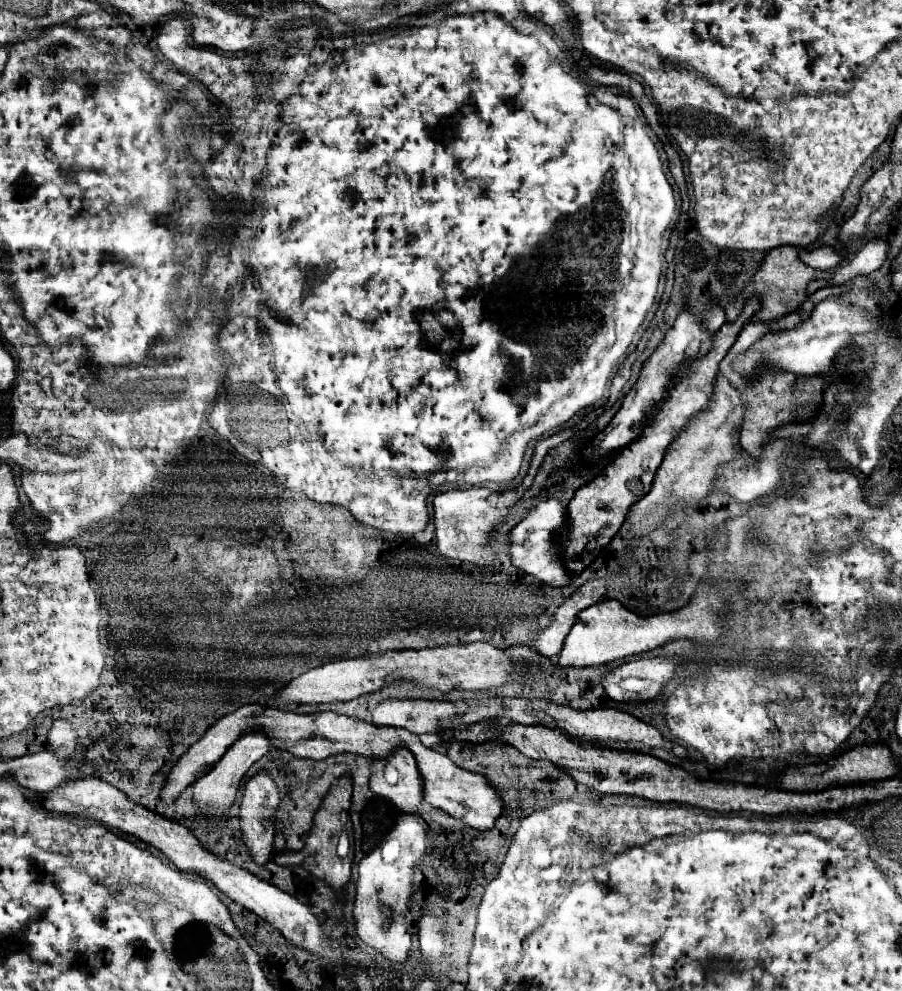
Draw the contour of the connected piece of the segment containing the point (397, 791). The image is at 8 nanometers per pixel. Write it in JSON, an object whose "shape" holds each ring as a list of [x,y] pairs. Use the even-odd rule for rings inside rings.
{"shape":[[[401,750],[401,752],[395,752],[395,756],[389,756],[387,760],[379,762],[373,770],[373,776],[375,776],[375,780],[379,780],[379,782],[369,784],[371,792],[375,796],[389,800],[395,808],[399,808],[401,812],[407,812],[407,814],[417,814],[421,810],[421,806],[423,806],[421,774],[409,752]],[[385,766],[393,766],[399,772],[399,782],[395,786],[385,782],[385,778],[383,778]]]}

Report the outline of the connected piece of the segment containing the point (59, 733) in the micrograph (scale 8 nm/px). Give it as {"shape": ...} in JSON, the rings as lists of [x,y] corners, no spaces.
{"shape":[[[53,720],[47,740],[53,746],[55,754],[63,756],[63,758],[69,758],[77,748],[77,732],[75,732],[73,724],[67,720]]]}

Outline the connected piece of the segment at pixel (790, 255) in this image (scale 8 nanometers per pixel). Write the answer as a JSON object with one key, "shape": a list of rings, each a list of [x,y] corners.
{"shape":[[[779,246],[775,250],[769,250],[769,254],[763,260],[761,270],[753,276],[753,282],[743,292],[743,294],[753,294],[761,302],[761,308],[751,316],[749,322],[769,324],[769,322],[775,322],[775,320],[787,316],[789,312],[797,312],[799,306],[807,300],[807,284],[815,278],[825,278],[825,276],[823,274],[819,276],[817,270],[803,264],[797,258],[795,246]]]}

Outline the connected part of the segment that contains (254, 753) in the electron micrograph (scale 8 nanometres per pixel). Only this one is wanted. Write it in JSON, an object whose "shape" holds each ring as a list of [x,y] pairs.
{"shape":[[[259,728],[257,730],[251,730],[251,732],[243,732],[239,736],[239,740],[227,748],[227,752],[223,754],[223,758],[205,774],[201,776],[199,780],[195,780],[193,784],[193,798],[199,802],[199,808],[205,816],[223,816],[225,810],[233,804],[235,800],[235,794],[237,794],[237,788],[239,788],[239,782],[241,778],[245,776],[245,772],[251,768],[253,762],[257,762],[259,758],[263,758],[267,752],[269,752],[269,746],[271,746],[271,738]]]}

